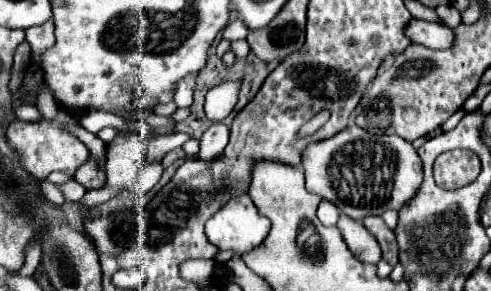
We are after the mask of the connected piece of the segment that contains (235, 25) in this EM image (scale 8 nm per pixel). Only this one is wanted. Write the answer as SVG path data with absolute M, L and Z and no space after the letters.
M233 19L233 21L223 29L221 39L233 43L233 41L237 41L237 39L245 39L247 33L249 33L249 29L243 25L243 21L241 21L241 19Z

